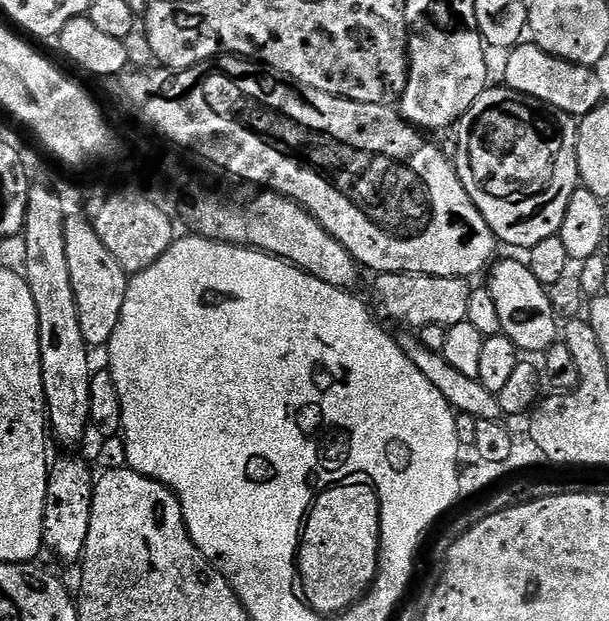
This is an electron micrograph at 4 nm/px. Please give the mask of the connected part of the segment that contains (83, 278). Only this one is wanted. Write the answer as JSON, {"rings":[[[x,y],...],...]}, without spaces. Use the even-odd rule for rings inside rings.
{"rings":[[[85,215],[67,216],[64,223],[64,251],[68,254],[68,275],[72,275],[72,291],[76,295],[76,311],[80,315],[80,332],[87,345],[91,347],[109,346],[112,335],[116,331],[116,323],[120,323],[120,311],[124,311],[124,295],[128,284],[128,274],[122,269],[103,240],[96,235],[92,223]]]}

